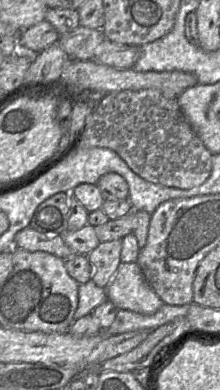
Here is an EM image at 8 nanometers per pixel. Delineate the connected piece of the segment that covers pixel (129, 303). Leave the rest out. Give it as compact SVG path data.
M121 262L105 291L108 300L118 310L152 315L164 305L145 280L136 262Z

